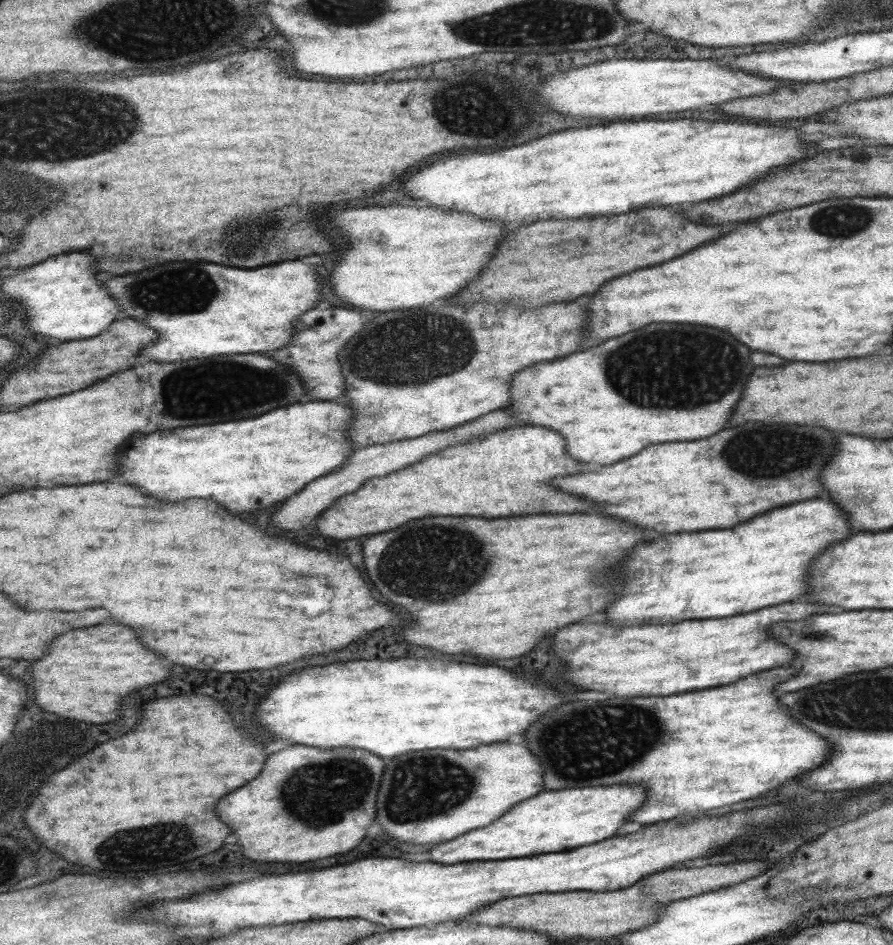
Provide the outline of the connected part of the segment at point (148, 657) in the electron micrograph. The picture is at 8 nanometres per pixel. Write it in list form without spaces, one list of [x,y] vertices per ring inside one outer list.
[[[101,624],[95,628],[83,628],[55,638],[49,654],[35,664],[33,680],[35,680],[37,704],[41,704],[47,712],[61,714],[67,718],[77,718],[83,722],[93,722],[93,724],[107,724],[119,720],[123,696],[147,684],[157,684],[165,680],[169,674],[171,670],[169,666],[163,664],[163,658],[143,648],[141,642],[137,642],[137,636],[131,628],[123,624],[109,624],[109,626]]]

